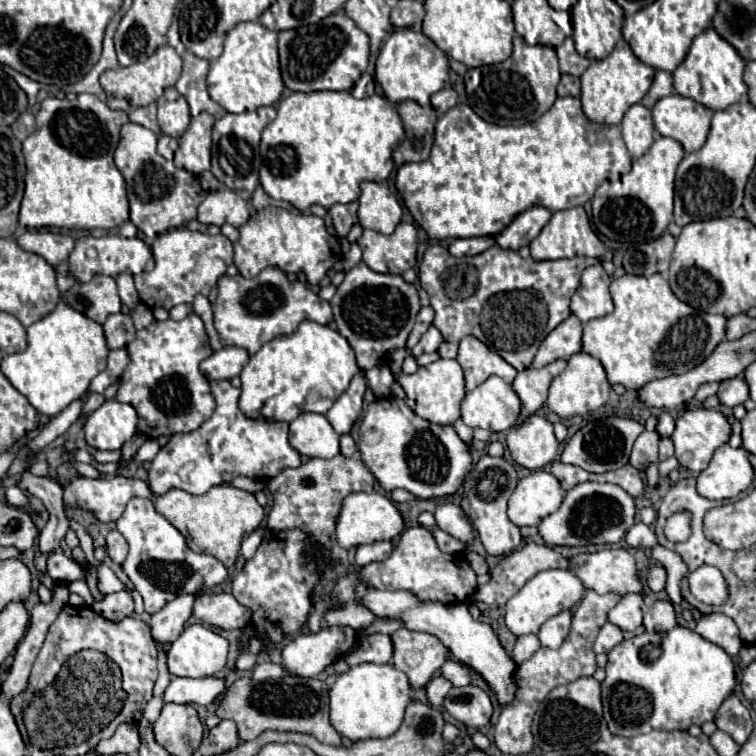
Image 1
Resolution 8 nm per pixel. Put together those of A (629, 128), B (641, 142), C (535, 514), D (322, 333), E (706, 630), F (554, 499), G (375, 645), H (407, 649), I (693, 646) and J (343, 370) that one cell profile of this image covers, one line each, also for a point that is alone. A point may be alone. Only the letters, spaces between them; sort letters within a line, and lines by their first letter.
A B
C F
D J
E
G
H
I

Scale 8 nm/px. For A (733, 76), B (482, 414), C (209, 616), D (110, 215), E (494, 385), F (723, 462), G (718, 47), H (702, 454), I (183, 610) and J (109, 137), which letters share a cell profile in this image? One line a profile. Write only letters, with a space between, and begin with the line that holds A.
A G
B E
C
D J
F
H
I

